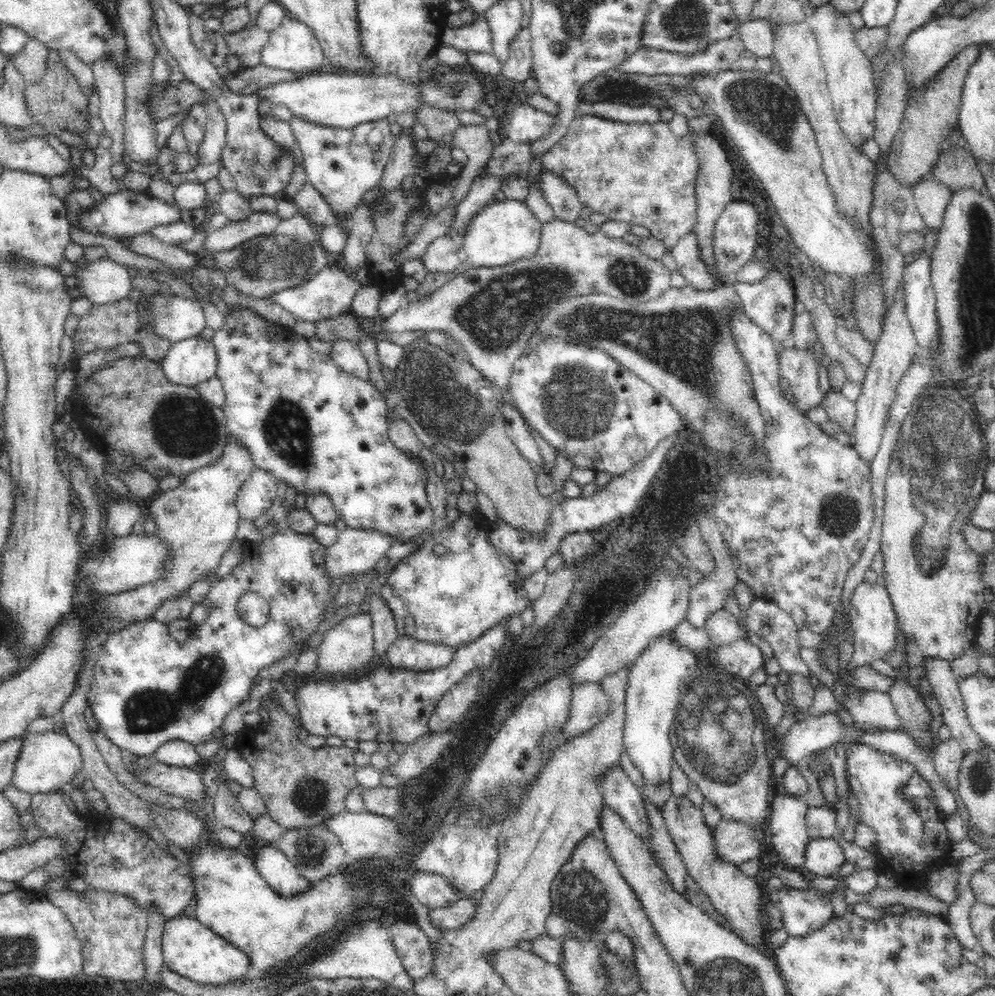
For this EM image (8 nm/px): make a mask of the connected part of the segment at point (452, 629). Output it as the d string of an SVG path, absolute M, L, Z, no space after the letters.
M459 511L452 528L445 527L438 534L431 534L419 549L397 563L379 593L380 599L386 601L386 607L390 607L394 613L399 636L440 642L457 649L477 639L506 616L522 613L529 605L525 587L518 583L516 577L516 565L492 545L488 532L491 526L479 512L464 514L464 511Z

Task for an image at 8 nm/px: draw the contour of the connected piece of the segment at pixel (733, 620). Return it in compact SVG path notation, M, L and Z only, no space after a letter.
M723 608L708 616L704 629L715 648L730 644L743 636L737 618Z

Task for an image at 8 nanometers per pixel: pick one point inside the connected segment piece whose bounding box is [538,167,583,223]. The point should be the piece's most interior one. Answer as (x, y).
(563, 199)

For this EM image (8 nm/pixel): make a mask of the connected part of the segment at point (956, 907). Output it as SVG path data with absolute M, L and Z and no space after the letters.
M967 885L962 895L949 906L948 911L948 925L952 928L960 944L969 951L978 949L978 939L972 931L969 920L970 910L975 902L974 893L970 889L970 885Z

